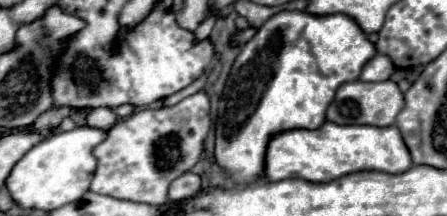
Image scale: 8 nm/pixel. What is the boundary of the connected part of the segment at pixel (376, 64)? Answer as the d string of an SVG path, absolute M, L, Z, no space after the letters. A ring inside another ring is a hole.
M376 54L374 58L370 58L366 62L366 66L362 68L362 74L360 74L360 80L362 82L382 82L382 80L388 80L394 72L394 64L390 62L388 56L382 56L382 54Z

